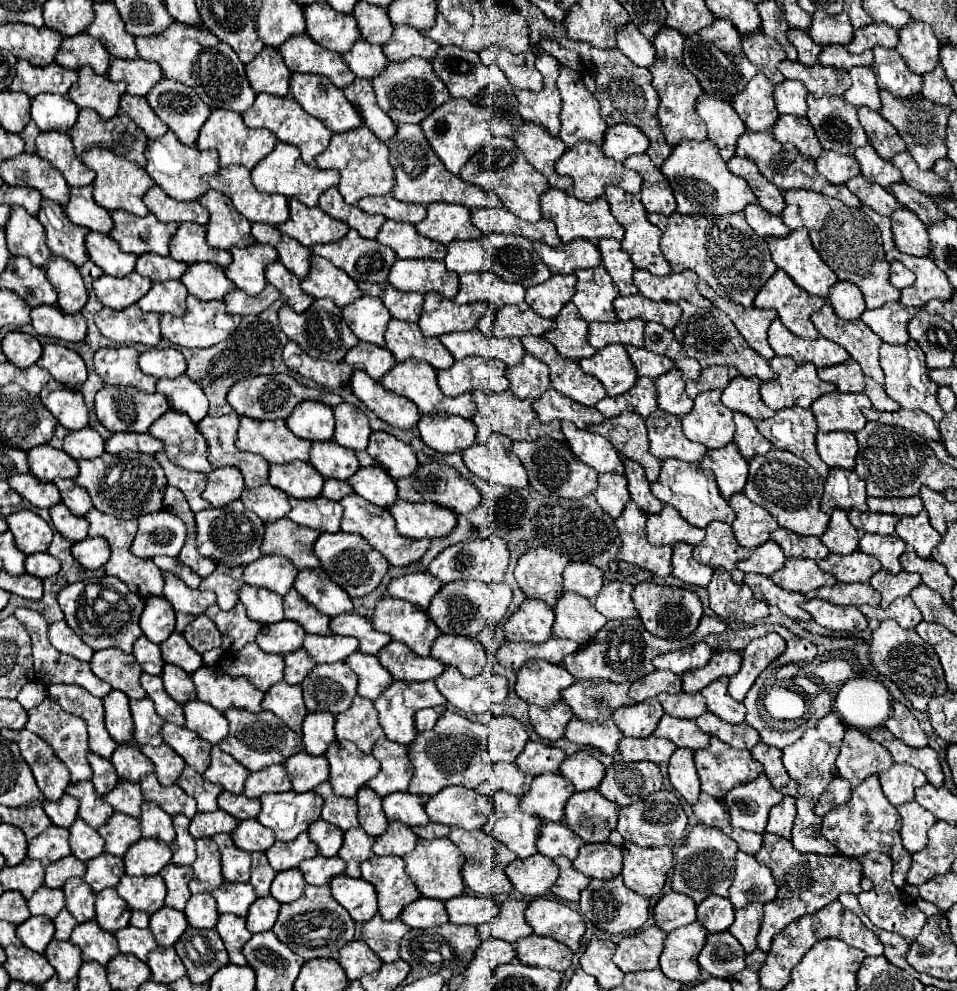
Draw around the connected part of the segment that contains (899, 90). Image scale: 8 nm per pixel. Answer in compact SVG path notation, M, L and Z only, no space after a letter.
M875 46L873 56L875 62L871 68L881 90L887 90L897 98L911 98L921 92L923 78L909 70L907 62L897 54L897 50Z

